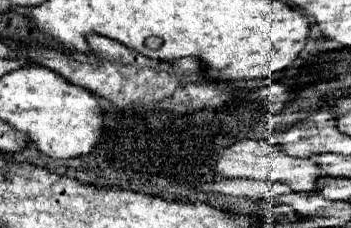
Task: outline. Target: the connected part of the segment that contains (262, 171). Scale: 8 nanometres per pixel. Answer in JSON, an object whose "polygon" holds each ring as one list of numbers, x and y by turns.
{"polygon":[[242,140,230,148,224,148,214,170,226,178,254,178,270,184,282,182,296,192,314,192,316,182,322,176,322,170,312,158,292,158,280,146,272,146,266,140]]}

